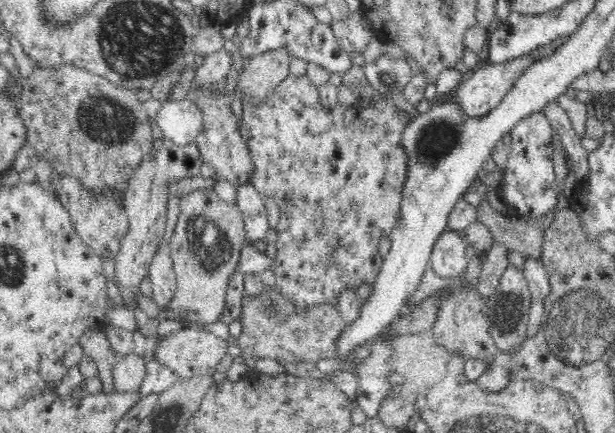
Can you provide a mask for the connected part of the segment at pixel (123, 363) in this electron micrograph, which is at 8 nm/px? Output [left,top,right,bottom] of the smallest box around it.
[113,349,146,392]

